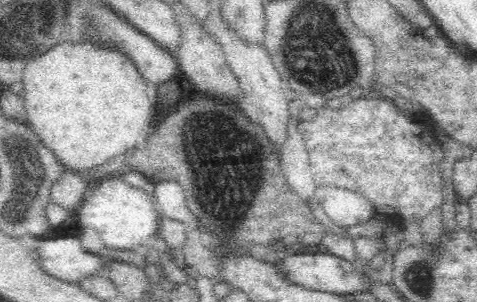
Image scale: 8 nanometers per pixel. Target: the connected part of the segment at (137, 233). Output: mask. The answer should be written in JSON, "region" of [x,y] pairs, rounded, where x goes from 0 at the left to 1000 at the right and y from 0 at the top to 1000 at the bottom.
{"region":[[[222,593],[195,632],[193,652],[184,659],[180,642],[155,699],[168,722],[170,752],[205,765],[222,818],[235,818],[237,831],[266,851],[268,838],[285,828],[289,811],[302,808],[302,791],[319,791],[327,781],[319,772],[331,768],[340,719],[333,699],[323,699],[323,679],[310,639],[273,619],[256,593]]]}

